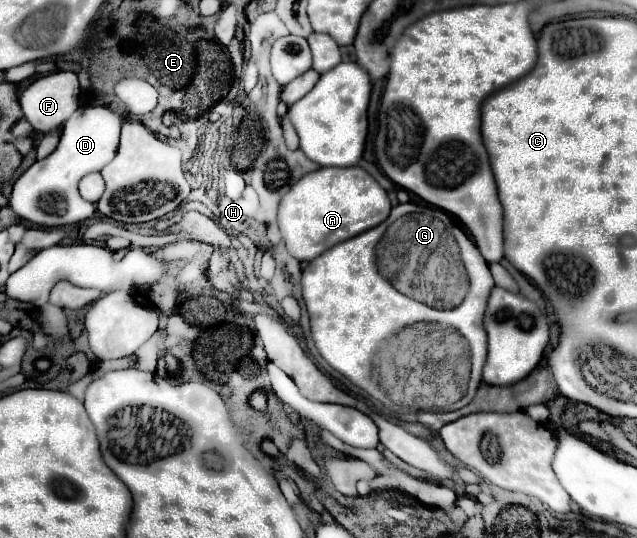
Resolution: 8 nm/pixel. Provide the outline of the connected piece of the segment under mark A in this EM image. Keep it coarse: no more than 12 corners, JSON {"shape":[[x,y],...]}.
{"shape":[[322,167],[282,197],[290,255],[312,261],[386,221],[362,167]]}

